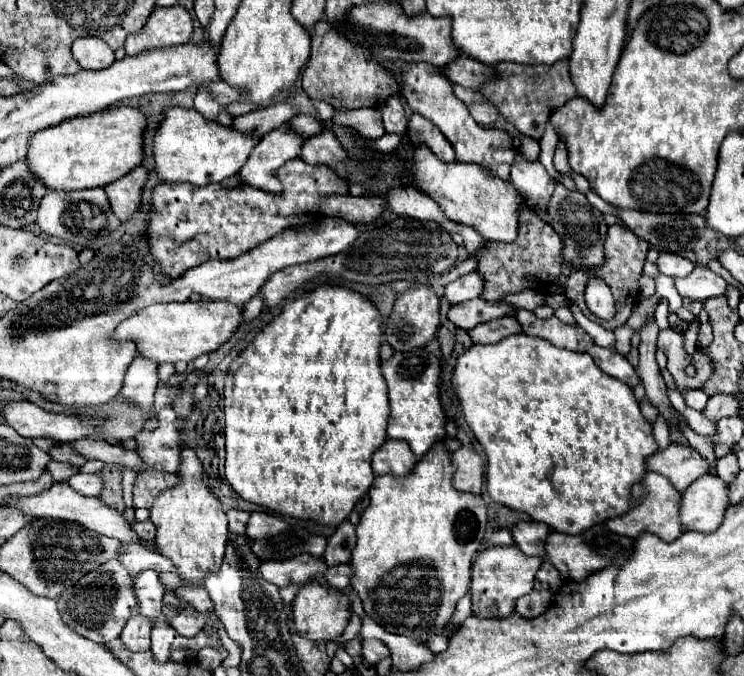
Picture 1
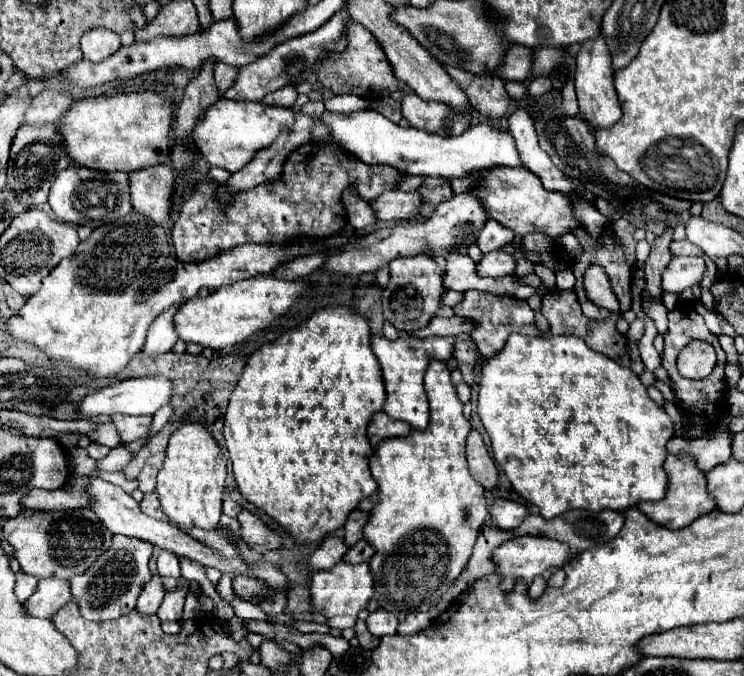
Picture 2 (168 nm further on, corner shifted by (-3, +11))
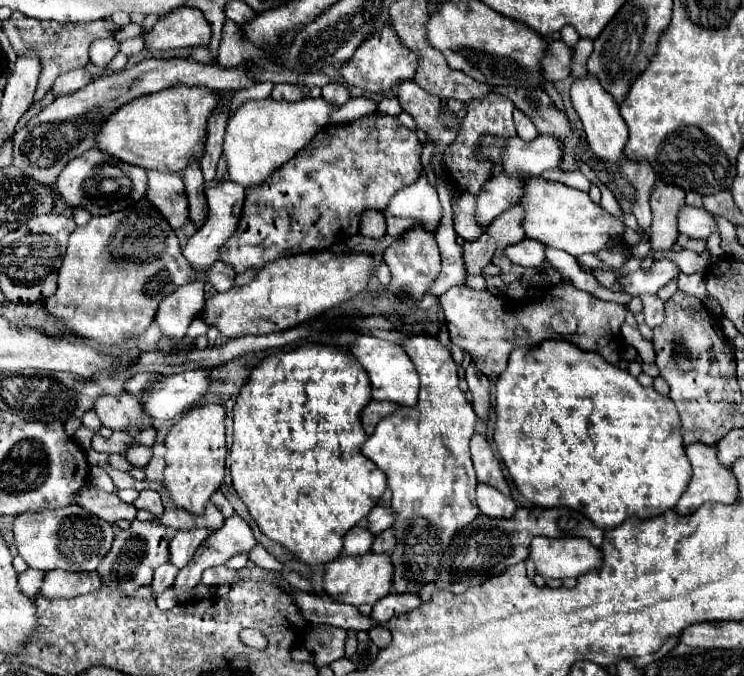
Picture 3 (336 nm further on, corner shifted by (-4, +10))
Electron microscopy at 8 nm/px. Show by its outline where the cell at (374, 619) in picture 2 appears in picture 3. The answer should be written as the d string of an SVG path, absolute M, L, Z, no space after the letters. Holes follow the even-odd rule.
M390 593L386 597L382 597L374 609L372 609L372 621L380 623L380 625L386 625L394 615L400 615L400 613L410 613L412 609L420 607L422 601L418 595L412 595L412 593L402 593L402 595L396 595L396 593Z

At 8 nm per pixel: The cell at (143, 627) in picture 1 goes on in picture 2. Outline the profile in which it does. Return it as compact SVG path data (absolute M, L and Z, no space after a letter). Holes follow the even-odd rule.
M153 576L145 586L143 586L143 592L137 600L137 610L141 614L157 614L159 606L161 606L161 600L165 596L165 588L161 584L161 580L157 576Z

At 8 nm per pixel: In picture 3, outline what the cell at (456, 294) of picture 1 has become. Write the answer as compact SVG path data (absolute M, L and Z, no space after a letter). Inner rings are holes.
M524 239L516 245L508 245L504 249L506 257L514 263L514 265L520 265L520 267L530 267L530 269L540 269L546 261L544 257L544 243L540 241L534 241L534 239Z

